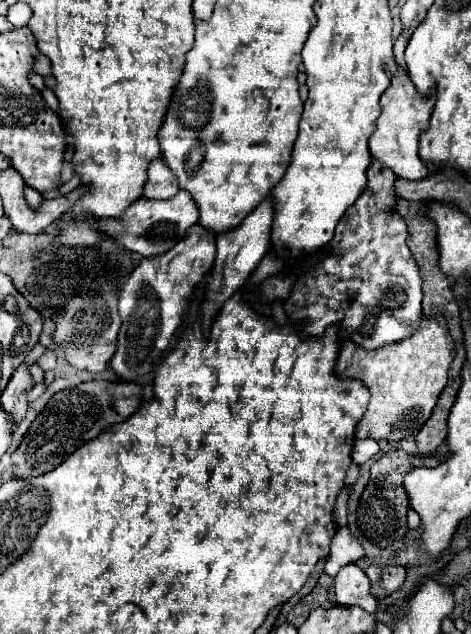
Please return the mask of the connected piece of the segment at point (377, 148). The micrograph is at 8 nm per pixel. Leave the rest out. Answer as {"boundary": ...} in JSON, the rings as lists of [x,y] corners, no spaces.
{"boundary":[[[397,65],[397,73],[391,75],[391,77],[393,77],[391,87],[381,95],[381,107],[383,107],[383,111],[381,111],[379,121],[377,121],[377,131],[375,131],[375,133],[371,135],[371,139],[369,139],[369,149],[371,149],[371,155],[373,155],[375,159],[379,159],[381,163],[385,163],[397,177],[411,179],[411,181],[413,181],[413,179],[423,179],[423,177],[429,175],[429,167],[427,167],[427,163],[419,157],[419,135],[427,129],[427,119],[429,119],[429,115],[431,115],[435,103],[435,99],[431,99],[435,94],[435,90],[428,96],[421,95],[421,93],[415,89],[415,85],[413,85],[413,81],[411,81],[407,69],[405,69],[405,67],[399,67],[399,65]]]}

